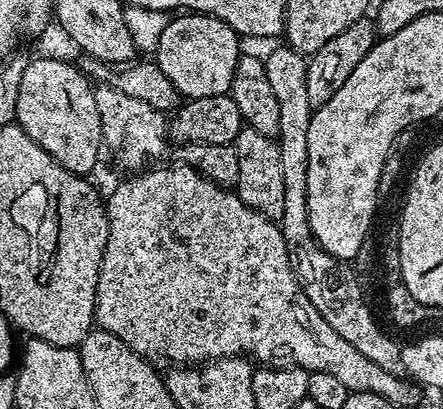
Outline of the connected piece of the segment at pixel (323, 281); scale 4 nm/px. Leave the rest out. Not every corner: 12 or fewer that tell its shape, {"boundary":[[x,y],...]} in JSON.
{"boundary":[[264,58],[278,100],[278,219],[296,279],[326,324],[386,372],[401,343],[376,323],[361,279],[316,243],[308,215],[309,59]]}

